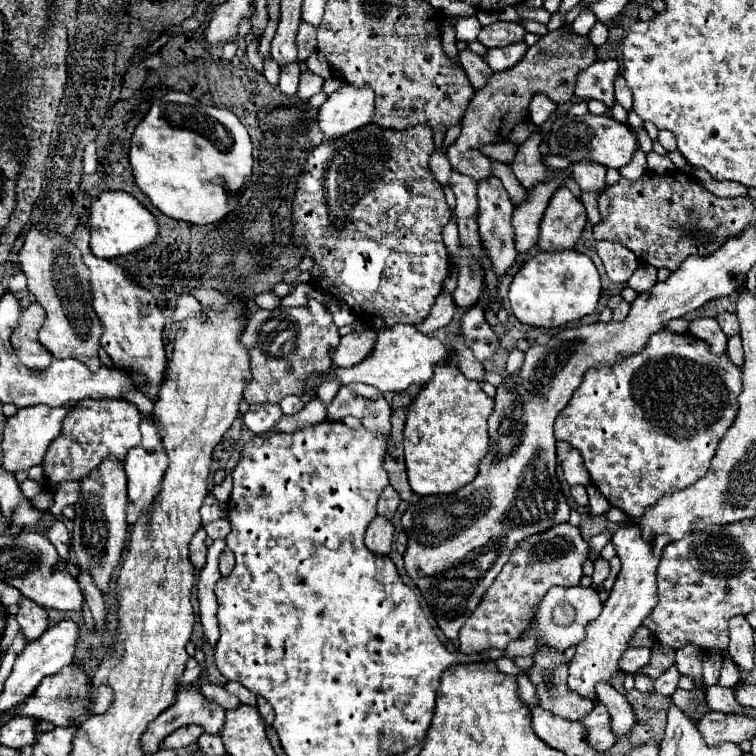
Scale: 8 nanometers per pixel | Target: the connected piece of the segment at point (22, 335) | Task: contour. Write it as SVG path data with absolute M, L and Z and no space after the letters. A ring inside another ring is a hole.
M32 303L22 311L22 321L12 333L12 347L20 359L22 365L34 371L48 369L54 361L52 353L46 353L46 349L38 341L38 331L44 323L44 309L38 303Z

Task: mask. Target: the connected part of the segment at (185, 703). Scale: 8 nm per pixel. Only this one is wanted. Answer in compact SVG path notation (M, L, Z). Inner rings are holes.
M180 689L176 703L170 705L166 711L162 711L146 729L146 733L140 739L140 747L146 755L152 755L160 751L162 741L166 735L170 735L174 729L196 723L206 729L206 733L218 735L222 733L224 725L224 709L206 703L206 697L200 693L200 689Z

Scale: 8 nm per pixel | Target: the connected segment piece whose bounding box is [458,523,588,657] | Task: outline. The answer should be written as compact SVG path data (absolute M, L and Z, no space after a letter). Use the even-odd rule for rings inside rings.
M558 523L544 533L526 537L522 545L510 555L492 587L484 593L482 603L470 615L460 633L460 651L464 655L480 655L488 649L504 651L512 639L522 637L528 629L530 609L534 609L550 587L574 587L580 583L582 565L588 561L588 543L578 527L570 523Z

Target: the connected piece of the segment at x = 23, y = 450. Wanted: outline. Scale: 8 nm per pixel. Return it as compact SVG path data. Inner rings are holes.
M34 405L34 407L22 407L18 409L16 415L6 419L6 427L4 427L4 437L2 437L2 469L6 471L28 471L34 465L40 465L48 445L60 435L62 429L62 419L66 417L70 405L52 409L48 405Z

